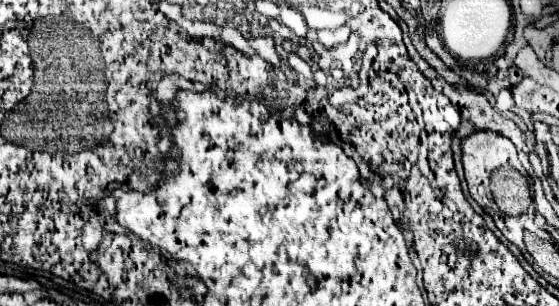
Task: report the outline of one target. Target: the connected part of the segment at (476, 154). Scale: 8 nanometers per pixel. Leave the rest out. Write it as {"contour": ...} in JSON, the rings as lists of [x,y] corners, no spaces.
{"contour":[[[480,131],[466,137],[462,141],[462,151],[470,195],[482,195],[482,189],[490,191],[490,175],[494,169],[502,165],[522,165],[514,143],[492,131]]]}

